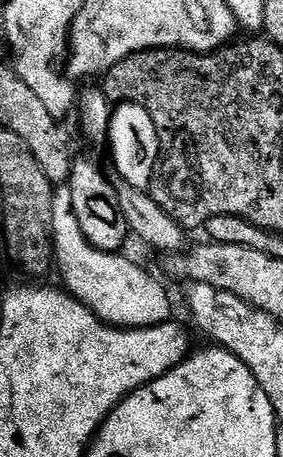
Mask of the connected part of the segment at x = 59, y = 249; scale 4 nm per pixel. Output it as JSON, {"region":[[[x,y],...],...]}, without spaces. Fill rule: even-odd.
{"region":[[[62,183],[52,195],[52,219],[50,220],[52,253],[56,265],[62,268],[65,288],[71,297],[86,305],[106,325],[116,329],[144,329],[171,320],[170,297],[166,289],[150,273],[118,253],[105,253],[84,239],[80,223],[72,211],[72,191],[69,184]]]}

